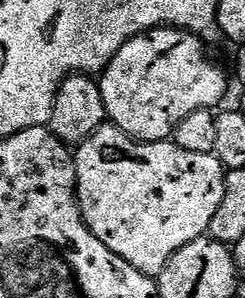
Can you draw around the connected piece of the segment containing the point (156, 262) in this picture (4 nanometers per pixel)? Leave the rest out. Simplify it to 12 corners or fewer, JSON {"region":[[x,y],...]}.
{"region":[[100,125],[75,146],[84,221],[159,275],[207,234],[215,153]]}

